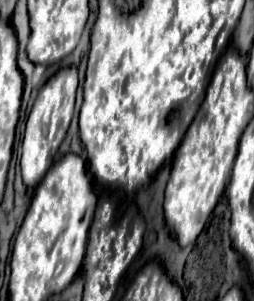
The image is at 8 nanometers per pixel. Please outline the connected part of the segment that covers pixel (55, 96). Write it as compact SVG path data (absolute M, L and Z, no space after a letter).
M66 68L60 70L56 76L52 76L36 96L36 102L26 122L26 134L22 140L22 158L20 158L22 178L28 188L36 188L46 176L48 168L54 164L54 156L68 132L74 114L76 88L78 88L78 72L76 68Z

